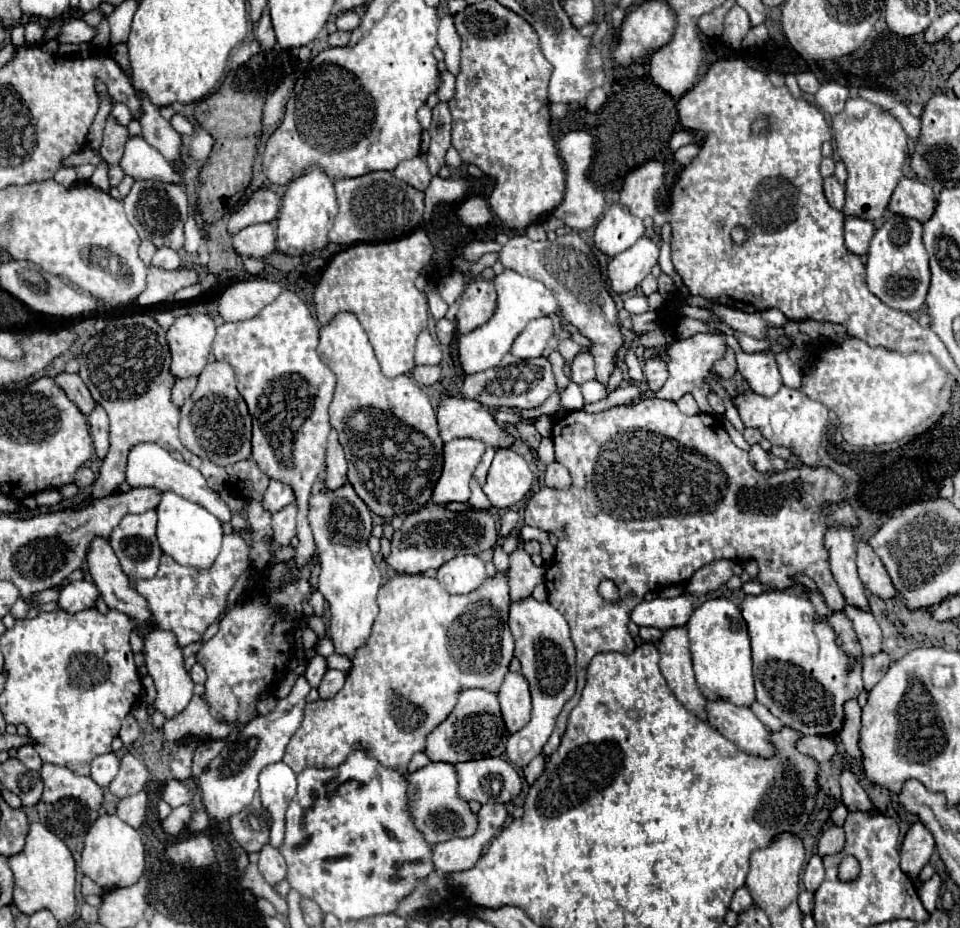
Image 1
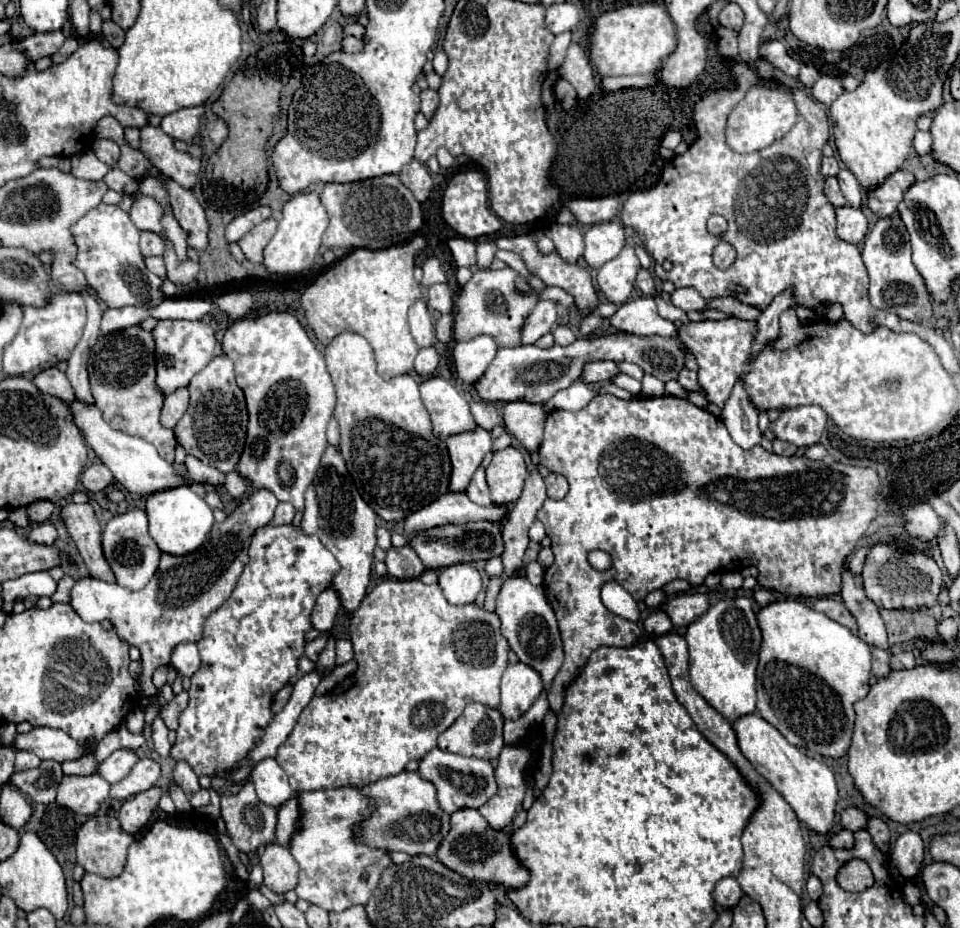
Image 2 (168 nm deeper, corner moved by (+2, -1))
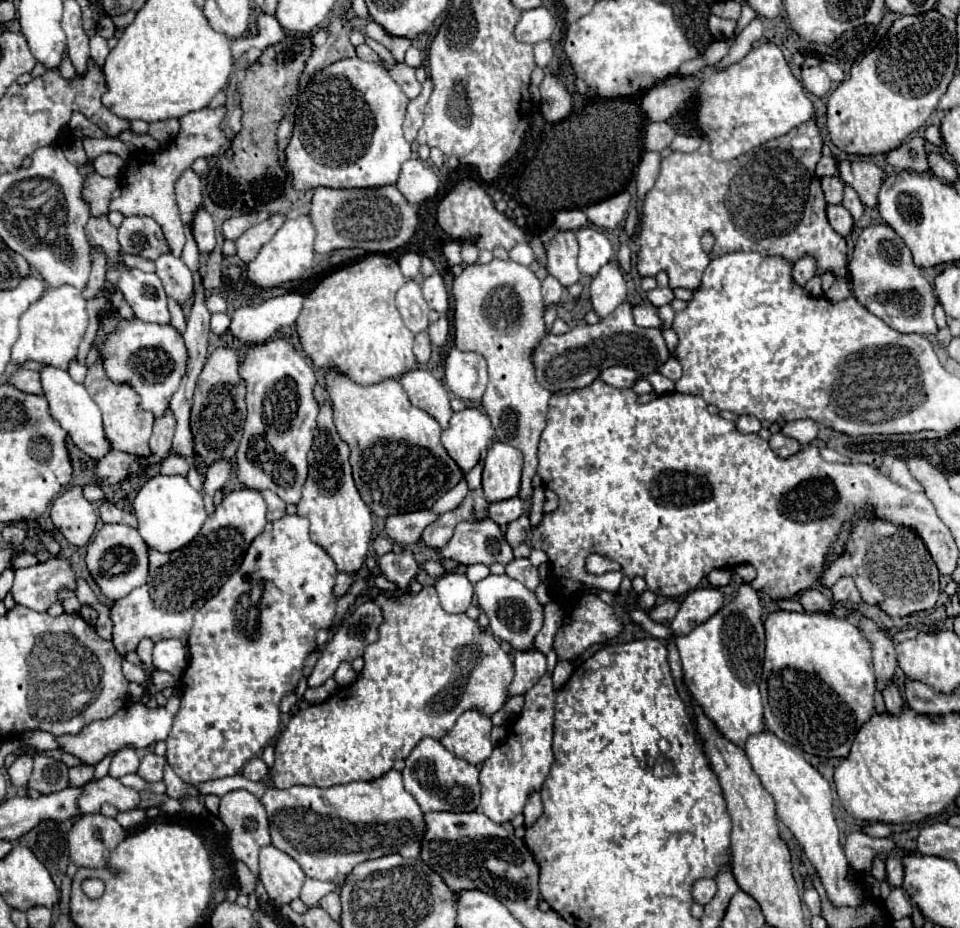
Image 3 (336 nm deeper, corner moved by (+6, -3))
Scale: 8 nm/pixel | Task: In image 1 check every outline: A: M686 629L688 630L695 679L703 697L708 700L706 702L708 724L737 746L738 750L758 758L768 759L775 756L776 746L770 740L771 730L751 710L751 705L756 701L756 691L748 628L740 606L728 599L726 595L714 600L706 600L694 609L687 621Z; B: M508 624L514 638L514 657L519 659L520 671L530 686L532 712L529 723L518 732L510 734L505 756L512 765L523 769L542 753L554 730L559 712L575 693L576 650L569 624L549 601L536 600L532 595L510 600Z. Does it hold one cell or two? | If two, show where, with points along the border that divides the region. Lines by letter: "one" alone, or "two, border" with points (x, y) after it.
A: two, border (708, 701), (725, 699), (736, 705), (750, 707)
B: one

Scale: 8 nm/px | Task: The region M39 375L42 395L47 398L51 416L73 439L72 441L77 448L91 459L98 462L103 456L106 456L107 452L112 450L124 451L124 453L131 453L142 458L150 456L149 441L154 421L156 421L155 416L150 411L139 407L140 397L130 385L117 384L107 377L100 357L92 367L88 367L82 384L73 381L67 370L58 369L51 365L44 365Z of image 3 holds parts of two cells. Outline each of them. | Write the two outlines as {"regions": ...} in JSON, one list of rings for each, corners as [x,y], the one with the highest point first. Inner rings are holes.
{"regions":[[[[100,357],[92,367],[88,367],[82,385],[100,409],[103,430],[105,430],[107,441],[110,441],[112,450],[124,451],[124,453],[131,453],[142,458],[150,456],[149,441],[156,418],[150,411],[139,407],[140,397],[135,390],[130,385],[111,381],[103,369]]],[[[44,365],[39,375],[42,395],[47,398],[51,416],[73,439],[72,441],[77,448],[96,462],[106,456],[107,452],[112,451],[110,441],[107,441],[105,430],[103,430],[100,409],[89,396],[85,386],[73,381],[67,370],[58,369],[51,365]]]]}

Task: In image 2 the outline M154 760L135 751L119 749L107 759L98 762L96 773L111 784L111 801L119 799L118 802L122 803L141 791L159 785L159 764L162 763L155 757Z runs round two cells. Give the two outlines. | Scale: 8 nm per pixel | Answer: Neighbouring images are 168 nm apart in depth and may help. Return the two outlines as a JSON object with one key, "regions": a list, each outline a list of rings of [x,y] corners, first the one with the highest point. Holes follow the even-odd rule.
{"regions":[[[[119,749],[111,753],[107,759],[98,762],[96,773],[110,784],[115,784],[124,779],[129,771],[139,761],[140,753],[128,749]]],[[[144,755],[141,756],[124,779],[121,779],[121,781],[115,784],[111,784],[111,801],[119,799],[118,802],[122,803],[124,800],[137,795],[137,793],[141,793],[141,791],[147,791],[147,789],[159,785],[160,781],[157,781],[161,777],[159,764],[162,765],[162,763],[155,757],[154,760],[147,759]]]]}

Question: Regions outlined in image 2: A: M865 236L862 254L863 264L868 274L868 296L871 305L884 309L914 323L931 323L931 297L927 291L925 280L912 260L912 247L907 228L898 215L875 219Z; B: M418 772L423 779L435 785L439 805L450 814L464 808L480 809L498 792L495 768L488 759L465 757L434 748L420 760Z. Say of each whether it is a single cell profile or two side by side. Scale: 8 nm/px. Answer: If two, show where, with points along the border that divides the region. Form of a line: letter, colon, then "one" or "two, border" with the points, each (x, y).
A: one
B: one

